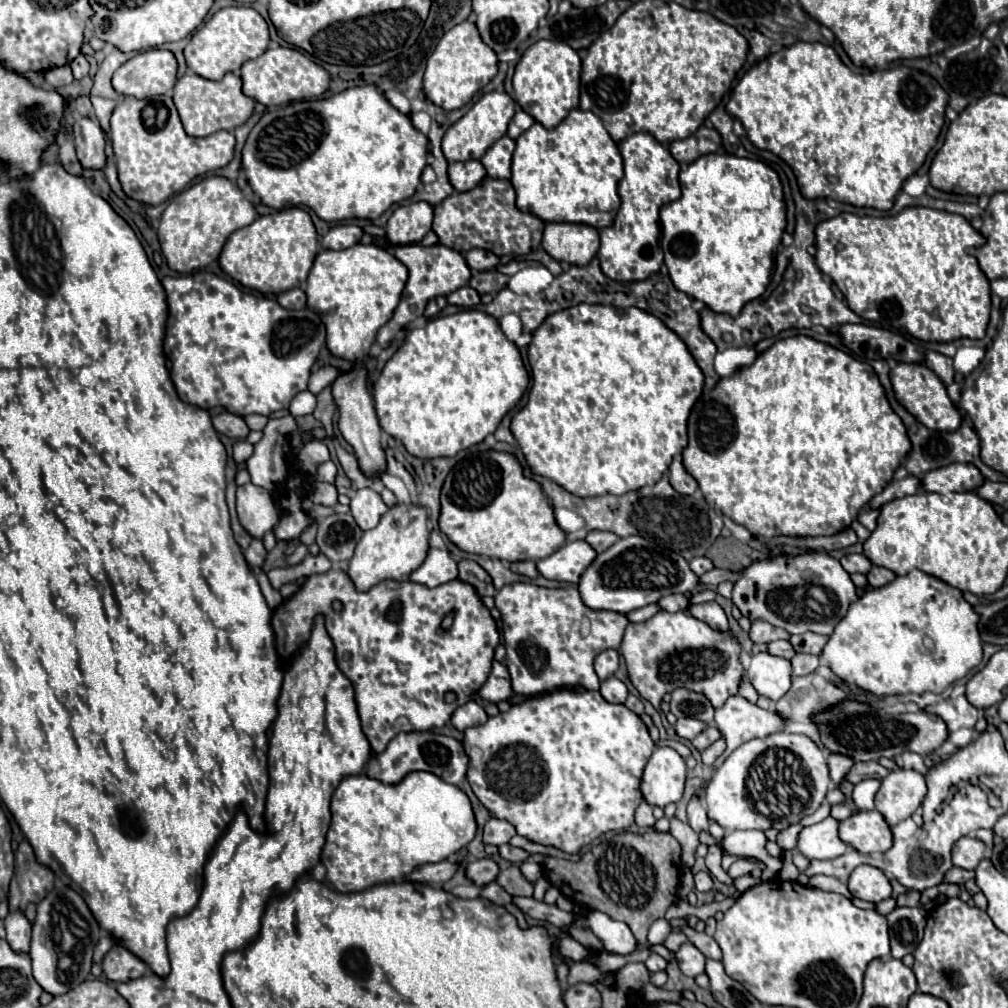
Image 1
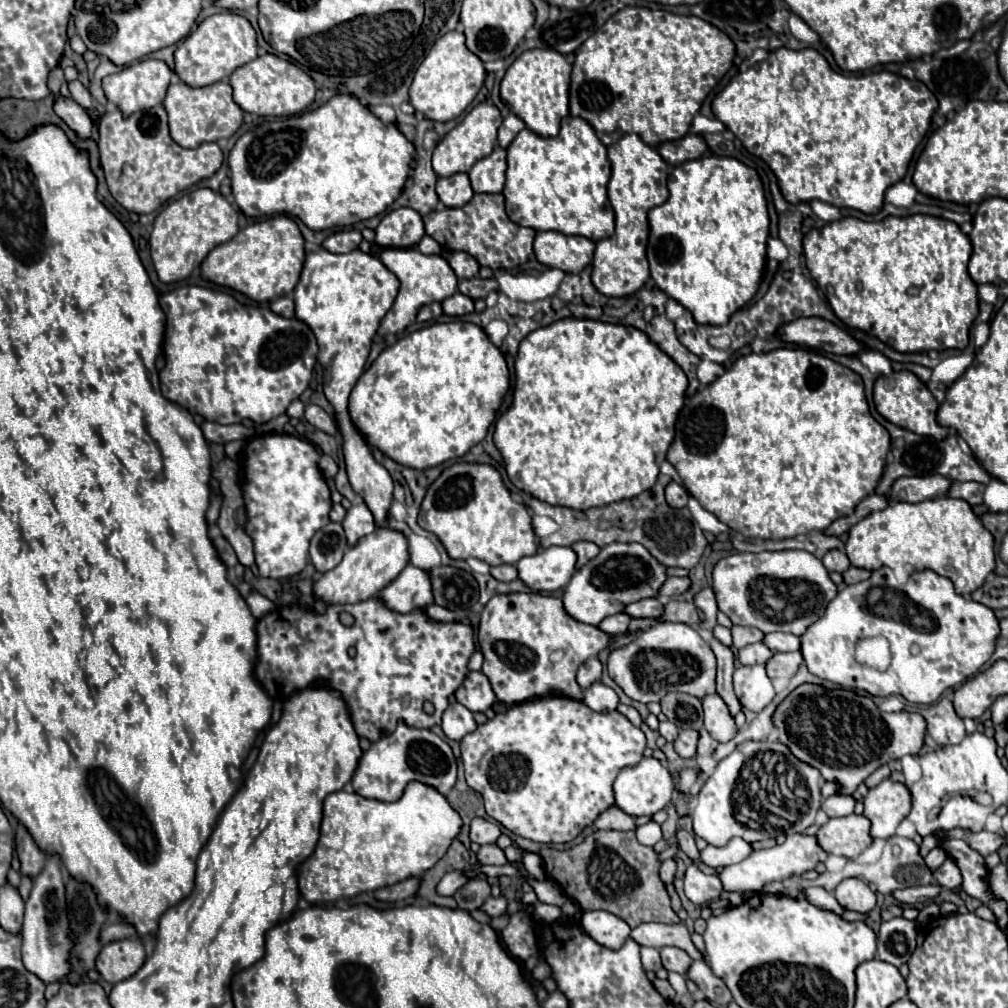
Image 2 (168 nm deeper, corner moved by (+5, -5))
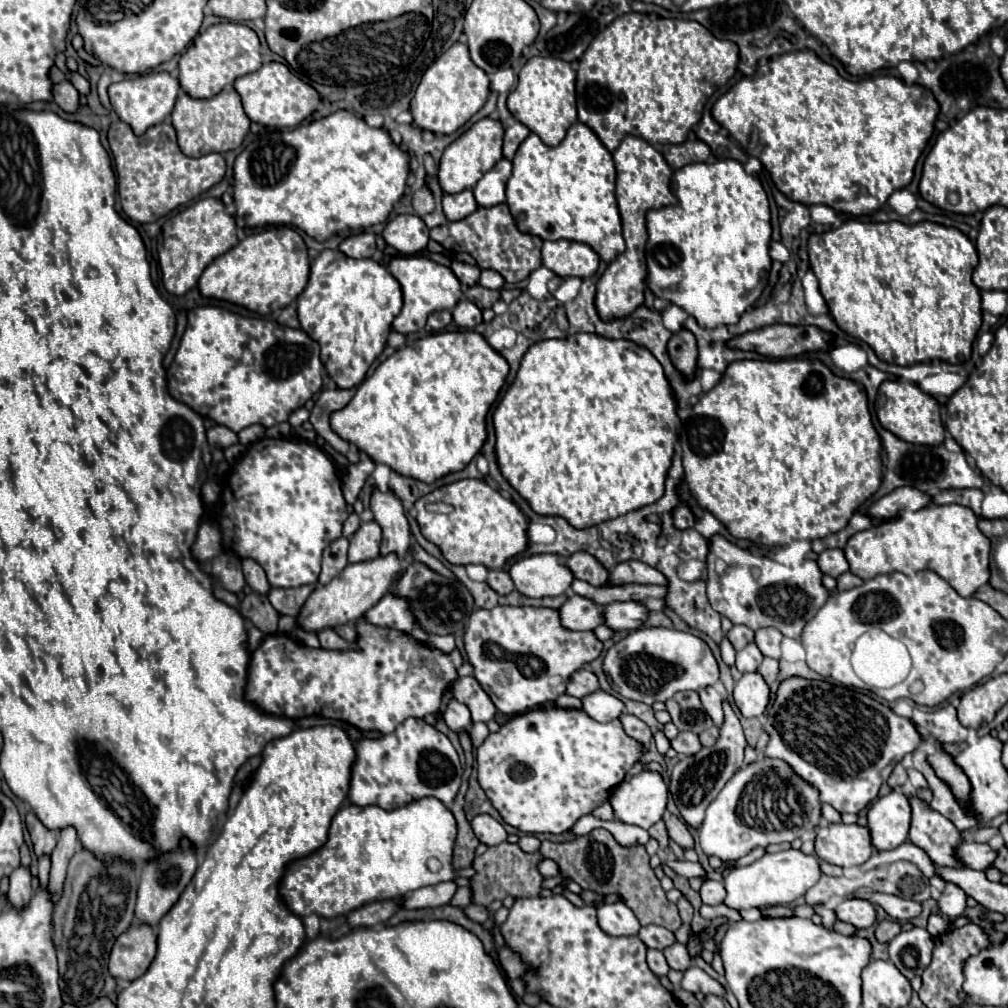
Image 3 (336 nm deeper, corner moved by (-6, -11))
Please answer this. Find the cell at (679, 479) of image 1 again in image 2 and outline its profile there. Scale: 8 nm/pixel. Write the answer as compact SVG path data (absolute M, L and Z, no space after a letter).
M676 481L668 483L668 487L666 487L666 501L668 501L668 505L680 509L680 507L684 507L688 503L688 499L690 499L690 495L688 495L684 485L680 485Z

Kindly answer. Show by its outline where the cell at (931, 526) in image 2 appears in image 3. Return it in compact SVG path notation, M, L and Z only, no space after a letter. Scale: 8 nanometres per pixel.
M927 505L919 511L909 511L899 519L877 523L855 533L845 547L849 571L861 579L871 579L881 573L905 571L935 571L959 595L971 597L989 581L989 539L977 527L977 515L967 507L935 507Z

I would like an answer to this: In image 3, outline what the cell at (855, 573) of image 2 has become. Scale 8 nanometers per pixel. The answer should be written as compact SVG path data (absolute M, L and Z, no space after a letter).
M843 573L837 577L837 589L839 591L845 591L845 589L851 589L851 587L857 587L859 583L863 583L863 579L859 579L857 575L851 575L851 573Z

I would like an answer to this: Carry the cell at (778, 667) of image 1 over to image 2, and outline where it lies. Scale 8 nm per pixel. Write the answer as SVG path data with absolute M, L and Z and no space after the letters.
M744 665L734 671L734 691L750 711L762 711L776 697L772 679L764 665Z

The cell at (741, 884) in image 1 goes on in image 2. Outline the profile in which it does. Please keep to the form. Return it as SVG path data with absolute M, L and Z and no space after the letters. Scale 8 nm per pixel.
M690 865L684 877L684 893L692 903L706 905L722 893L722 883L716 875L702 873L696 865Z

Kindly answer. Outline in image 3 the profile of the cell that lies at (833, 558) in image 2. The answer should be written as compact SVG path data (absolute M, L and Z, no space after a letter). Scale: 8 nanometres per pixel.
M831 549L831 551L819 553L817 565L819 565L821 573L827 573L827 575L831 575L831 577L839 577L841 573L849 571L847 559L845 559L845 555L843 555L841 549Z

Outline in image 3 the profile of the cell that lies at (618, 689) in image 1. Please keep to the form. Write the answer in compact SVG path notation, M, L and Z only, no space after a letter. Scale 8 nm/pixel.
M595 691L591 695L585 695L581 699L581 703L583 703L581 709L595 721L613 721L625 709L623 701L619 701L617 697L605 693L605 691Z

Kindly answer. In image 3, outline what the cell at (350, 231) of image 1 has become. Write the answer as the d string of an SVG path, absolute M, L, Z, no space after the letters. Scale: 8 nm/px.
M367 231L351 235L339 245L339 251L345 253L347 257L353 257L353 259L373 257L375 255L375 235L367 233Z

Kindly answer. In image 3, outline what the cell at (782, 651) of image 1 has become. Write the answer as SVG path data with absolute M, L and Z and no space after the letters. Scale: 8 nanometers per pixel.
M755 643L745 645L739 653L737 653L737 671L747 673L747 671L755 671L755 667L759 667L759 663L763 661L763 653L755 647Z

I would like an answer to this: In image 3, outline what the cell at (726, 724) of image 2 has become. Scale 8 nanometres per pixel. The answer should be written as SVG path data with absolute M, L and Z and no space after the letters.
M705 687L699 691L703 709L709 713L709 717L713 719L713 723L719 727L723 723L723 709L721 709L721 699L719 699L719 691L715 687Z

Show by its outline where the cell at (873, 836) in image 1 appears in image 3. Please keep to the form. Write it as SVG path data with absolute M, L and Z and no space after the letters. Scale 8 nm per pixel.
M825 825L817 829L815 855L831 865L861 865L871 857L871 837L867 827L859 825Z

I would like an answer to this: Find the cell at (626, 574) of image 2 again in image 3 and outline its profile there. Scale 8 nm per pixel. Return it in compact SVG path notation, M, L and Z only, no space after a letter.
M571 595L559 609L561 627L569 631L591 631L603 623L601 607L591 599Z

